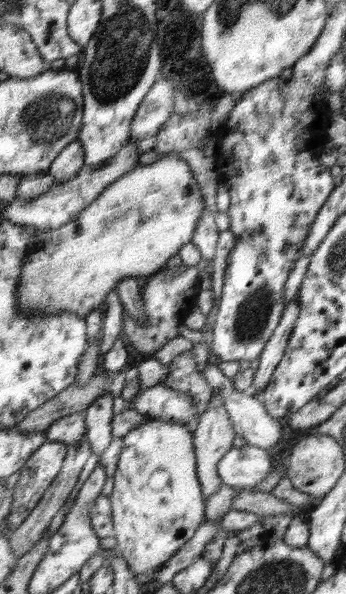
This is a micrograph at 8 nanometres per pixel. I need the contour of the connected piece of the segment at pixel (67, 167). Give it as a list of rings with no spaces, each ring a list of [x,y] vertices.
[[[79,139],[75,143],[68,144],[59,155],[56,156],[55,162],[46,173],[55,182],[54,186],[58,186],[66,181],[71,181],[85,164],[85,152],[81,146]]]

